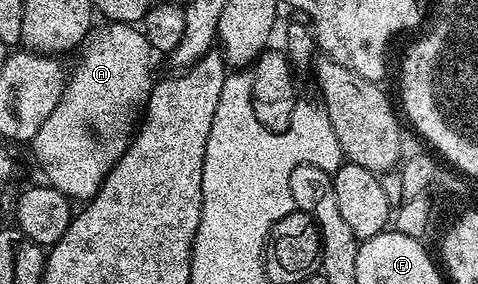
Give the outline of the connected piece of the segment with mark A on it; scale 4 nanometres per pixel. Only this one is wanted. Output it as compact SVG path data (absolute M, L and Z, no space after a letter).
M108 22L107 27L96 26L89 38L82 44L81 57L63 86L63 93L57 107L41 125L31 142L31 149L38 167L45 175L44 179L67 198L78 201L90 201L103 184L103 178L111 172L111 167L123 154L133 135L131 114L135 106L142 104L151 93L151 58L153 52L149 41L138 26L129 23Z

